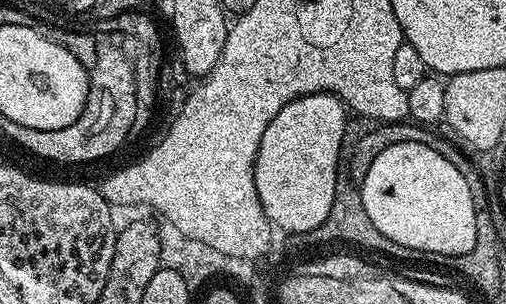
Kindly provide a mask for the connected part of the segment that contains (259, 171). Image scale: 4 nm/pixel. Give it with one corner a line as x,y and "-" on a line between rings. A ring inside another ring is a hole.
317,92
296,98
268,122
268,130
264,130
264,138
260,138
260,150
254,163
254,181
256,194
260,198
260,206
275,229
283,228
287,234
310,232
322,226
332,210
332,202
336,198
336,170
338,155
344,138
344,130
348,119
348,109
338,97
330,92
-
322,116
340,116
340,120
324,122
322,136

